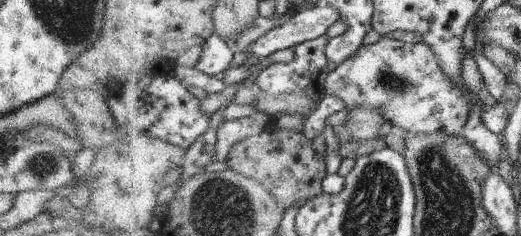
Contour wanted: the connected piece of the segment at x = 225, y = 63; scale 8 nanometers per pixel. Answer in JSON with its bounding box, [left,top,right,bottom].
[196,33,236,76]

